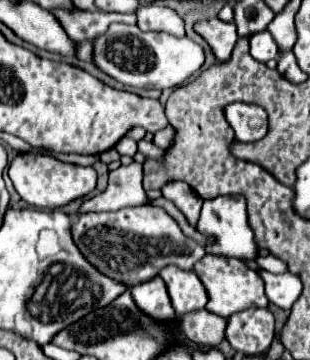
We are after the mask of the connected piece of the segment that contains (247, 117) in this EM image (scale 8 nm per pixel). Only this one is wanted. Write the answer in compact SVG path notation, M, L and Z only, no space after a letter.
M231 103L225 107L225 119L243 143L259 141L267 133L267 113L253 103Z

